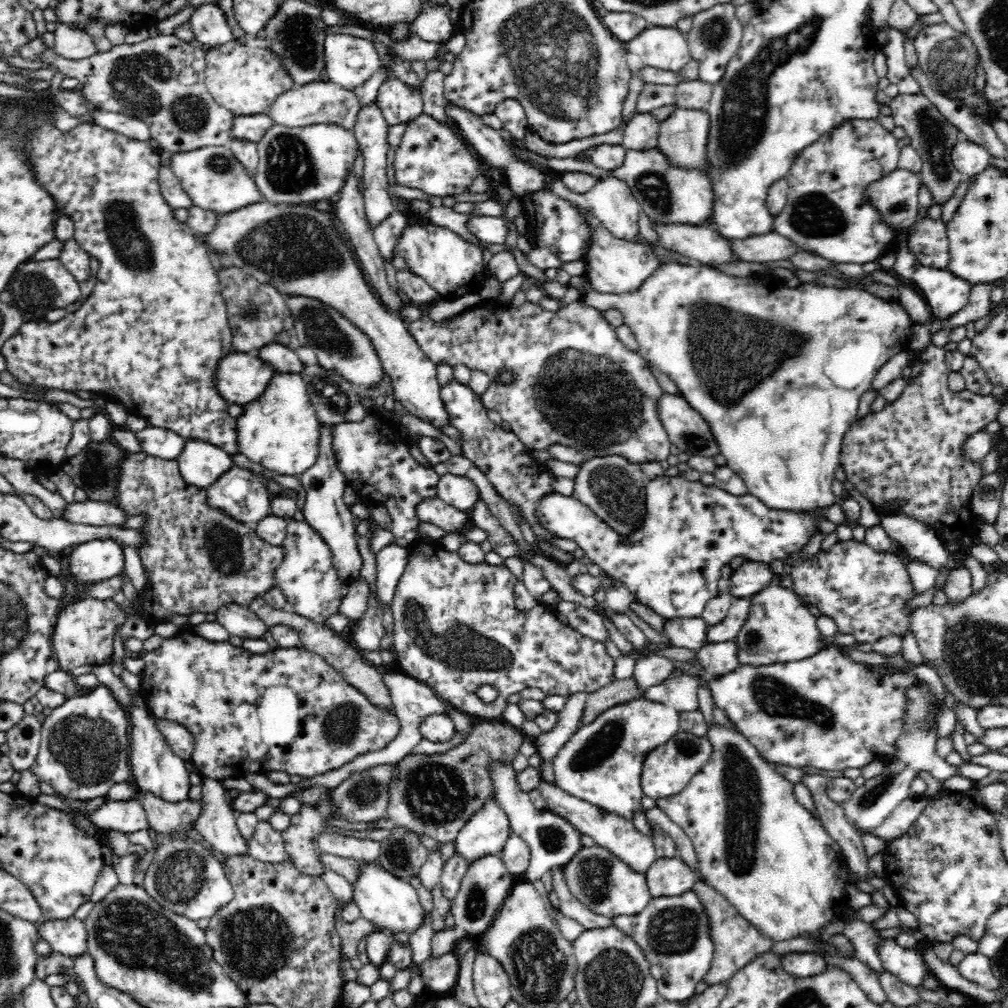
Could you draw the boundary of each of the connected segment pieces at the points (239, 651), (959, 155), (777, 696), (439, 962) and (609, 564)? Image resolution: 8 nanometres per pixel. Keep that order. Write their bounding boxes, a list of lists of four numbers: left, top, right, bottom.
[[141,629,402,781],[950,137,990,178],[711,644,942,770],[423,952,459,996],[536,474,816,620]]

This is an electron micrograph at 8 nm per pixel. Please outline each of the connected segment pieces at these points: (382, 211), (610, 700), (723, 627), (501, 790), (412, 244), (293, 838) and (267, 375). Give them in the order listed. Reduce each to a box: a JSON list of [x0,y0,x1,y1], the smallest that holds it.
[[352,104,395,226],[577,678,644,728],[708,598,751,643],[492,766,582,883],[393,209,490,299],[281,789,344,877],[216,351,277,404]]

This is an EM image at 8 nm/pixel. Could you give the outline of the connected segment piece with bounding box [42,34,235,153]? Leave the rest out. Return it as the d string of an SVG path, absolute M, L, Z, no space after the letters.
M160 35L130 44L128 41L112 46L112 50L100 51L94 56L80 60L70 60L57 56L52 49L44 52L44 66L54 65L65 77L76 78L84 85L83 96L99 110L124 114L137 118L149 127L152 138L160 143L160 148L171 153L188 152L208 146L228 145L233 139L233 120L235 115L221 106L207 90L205 84L206 48L191 46L177 36Z

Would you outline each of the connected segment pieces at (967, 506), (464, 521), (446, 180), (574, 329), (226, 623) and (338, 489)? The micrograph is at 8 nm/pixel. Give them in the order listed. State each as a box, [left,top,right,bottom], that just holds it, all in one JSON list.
[[839,345,998,554],[415,495,472,534],[394,112,484,199],[407,299,672,465],[215,604,269,637],[298,423,362,583]]

